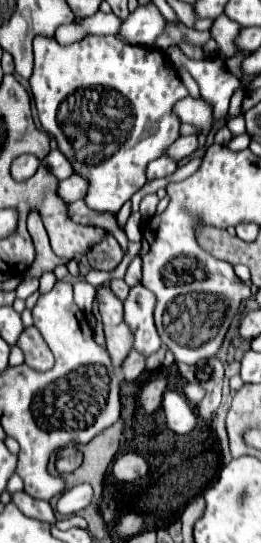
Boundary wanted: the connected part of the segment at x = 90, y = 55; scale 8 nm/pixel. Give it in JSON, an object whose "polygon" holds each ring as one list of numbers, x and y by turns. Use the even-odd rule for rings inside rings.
{"polygon":[[91,34,91,38,83,38,79,42,73,42,71,46,59,46,59,42,55,42,53,36,35,36,35,40,33,40,33,52,35,52,35,68,33,68,33,76,31,76,29,84,31,84,33,100,35,100,35,106,37,106,37,112,39,112,39,122,43,126,43,130,47,134,51,134,59,142,59,150,73,164,75,172,89,180,89,192,85,196,85,202,93,210,99,210,99,212,119,212,119,208,147,182,147,174,145,174,147,172,147,164,151,160,155,160,155,158,163,156,167,152,167,148,179,138,179,126,181,126,181,134,195,134,197,132,195,126,181,124,179,122,179,116,173,112,175,102,183,100,189,94,189,90,185,88,185,84,181,82,179,74,175,72,175,68,167,60,165,52,159,50,159,48,131,46,131,44,123,44,115,36,93,36]]}

